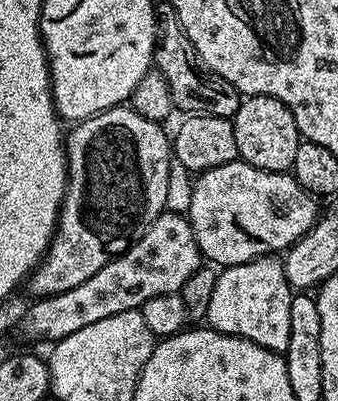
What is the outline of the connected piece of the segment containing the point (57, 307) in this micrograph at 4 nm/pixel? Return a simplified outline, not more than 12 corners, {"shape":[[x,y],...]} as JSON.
{"shape":[[161,212],[127,252],[17,323],[63,340],[148,298],[201,266],[189,219]]}

